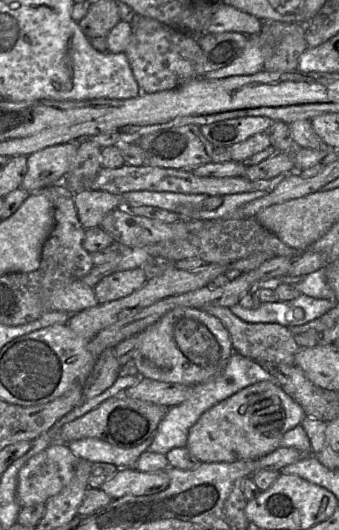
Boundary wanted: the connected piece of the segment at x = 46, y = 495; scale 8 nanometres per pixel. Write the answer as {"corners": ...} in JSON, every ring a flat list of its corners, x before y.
{"corners":[[52,444,32,456,18,473,20,506,47,503,70,482,78,460,69,446,62,444]]}

